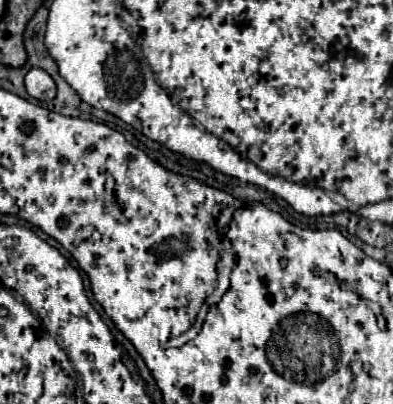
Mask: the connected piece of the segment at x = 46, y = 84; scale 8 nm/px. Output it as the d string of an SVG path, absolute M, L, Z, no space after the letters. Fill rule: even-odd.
M31 68L25 76L25 88L27 94L41 100L41 102L49 102L55 98L55 82L53 78L41 70L41 68Z

